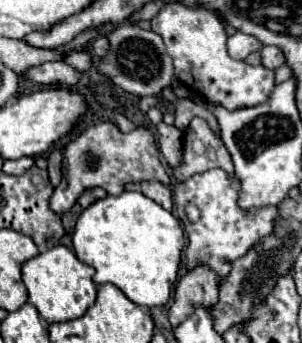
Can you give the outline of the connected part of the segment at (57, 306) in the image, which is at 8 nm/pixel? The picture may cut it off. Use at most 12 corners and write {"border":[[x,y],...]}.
{"border":[[62,244],[22,266],[28,302],[48,322],[96,300],[94,268]]}

